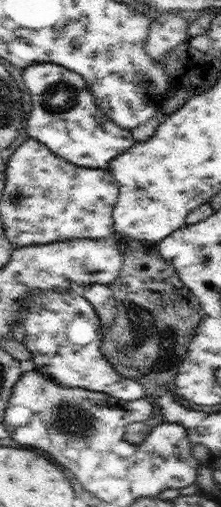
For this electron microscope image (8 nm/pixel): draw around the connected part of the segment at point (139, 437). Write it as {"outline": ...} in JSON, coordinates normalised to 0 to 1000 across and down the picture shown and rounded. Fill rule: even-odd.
{"outline":[[[534,460],[525,464],[552,495],[557,523],[543,540],[493,566],[534,607],[511,641],[475,649],[452,690],[516,730],[624,751],[652,763],[647,785],[697,801],[674,826],[629,830],[624,838],[579,840],[566,848],[561,866],[620,878],[661,872],[692,842],[742,830],[729,801],[710,797],[715,761],[787,761],[805,722],[846,704],[855,675],[928,615],[900,592],[810,550],[792,529],[719,501],[710,479]]]}

